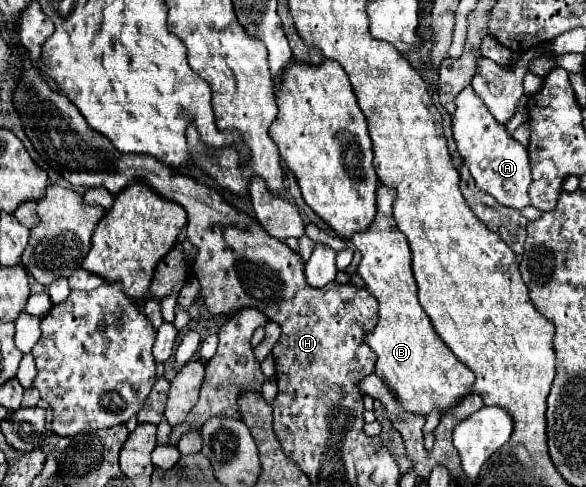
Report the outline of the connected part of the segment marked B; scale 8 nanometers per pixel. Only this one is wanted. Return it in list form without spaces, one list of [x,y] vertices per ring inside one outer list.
[[[378,185],[376,215],[366,231],[354,233],[350,243],[362,253],[356,273],[362,277],[366,291],[378,299],[378,325],[366,335],[364,343],[376,353],[374,373],[386,381],[388,389],[402,407],[416,415],[428,415],[432,409],[448,411],[460,397],[468,395],[474,385],[474,373],[464,365],[450,347],[438,337],[430,317],[418,301],[418,289],[412,275],[412,251],[408,239],[398,231],[392,209],[396,193],[392,187]]]

